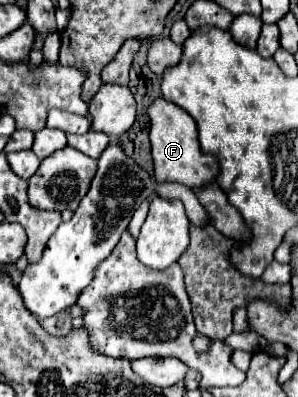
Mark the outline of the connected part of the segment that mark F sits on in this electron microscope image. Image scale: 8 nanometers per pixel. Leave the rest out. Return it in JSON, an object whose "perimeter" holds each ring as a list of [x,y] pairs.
{"perimeter":[[[159,97],[149,107],[149,119],[151,119],[149,135],[151,135],[157,183],[173,181],[173,183],[181,183],[189,189],[201,189],[205,185],[215,183],[215,179],[219,175],[219,161],[215,155],[207,155],[201,151],[199,139],[197,139],[197,125],[189,113],[185,113],[177,105]]]}

